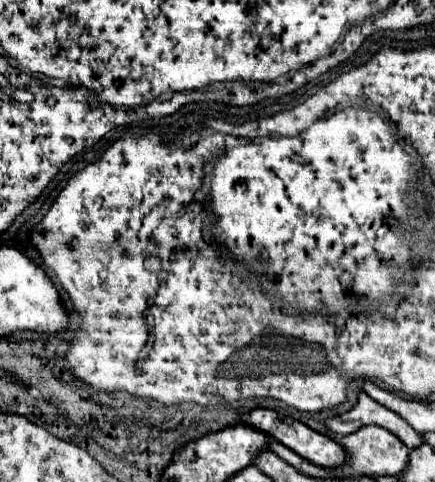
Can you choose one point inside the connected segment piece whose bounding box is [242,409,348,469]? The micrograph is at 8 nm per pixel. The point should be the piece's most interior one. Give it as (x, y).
(318, 449)

